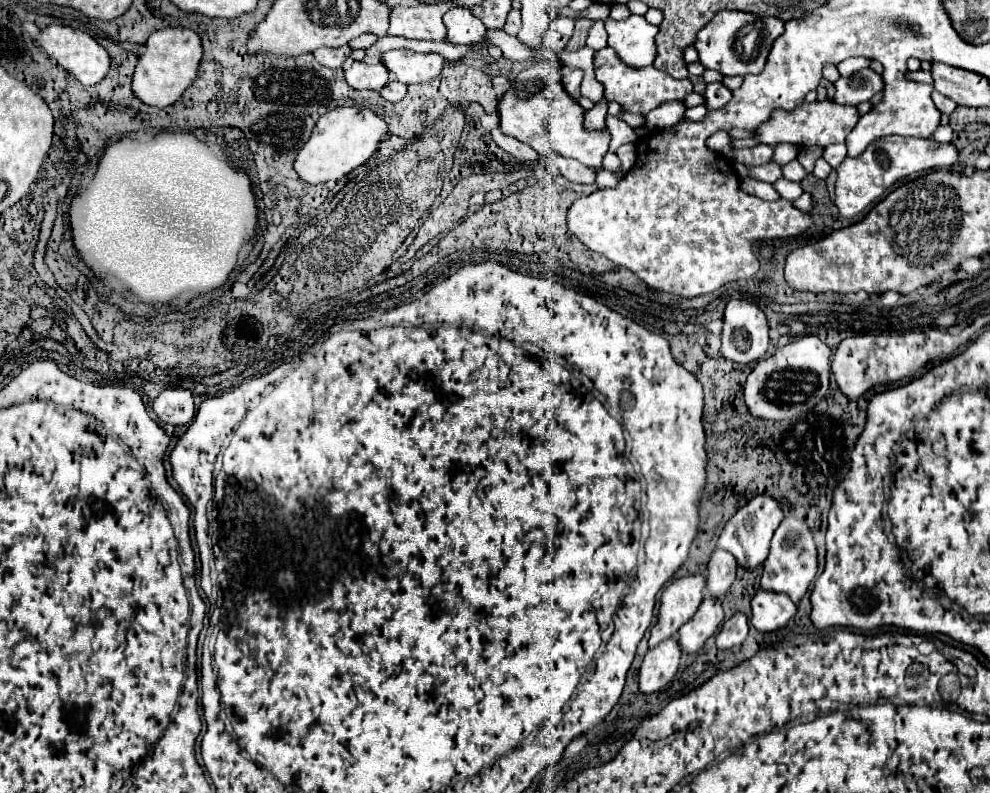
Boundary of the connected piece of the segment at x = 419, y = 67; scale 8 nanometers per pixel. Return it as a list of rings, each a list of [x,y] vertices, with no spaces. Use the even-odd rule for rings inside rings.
[[[389,50],[383,54],[391,80],[403,84],[423,84],[441,76],[445,58],[439,54],[417,54],[411,50]]]

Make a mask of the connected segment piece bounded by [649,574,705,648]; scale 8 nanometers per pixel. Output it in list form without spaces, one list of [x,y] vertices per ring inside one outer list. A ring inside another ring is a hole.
[[[697,574],[675,580],[661,594],[659,618],[651,630],[649,648],[655,648],[659,642],[677,636],[679,628],[695,616],[695,610],[703,600],[703,590],[705,590],[705,576]]]

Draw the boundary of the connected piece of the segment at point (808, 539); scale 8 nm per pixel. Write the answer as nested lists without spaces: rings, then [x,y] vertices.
[[[793,516],[783,518],[783,522],[779,524],[771,540],[771,554],[767,556],[767,562],[763,564],[761,588],[771,590],[771,592],[783,592],[791,598],[791,602],[799,604],[811,580],[815,578],[815,574],[817,574],[817,548],[815,548],[809,528]]]

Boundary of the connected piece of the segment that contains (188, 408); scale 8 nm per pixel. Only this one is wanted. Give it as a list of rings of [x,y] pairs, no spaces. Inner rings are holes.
[[[183,388],[165,390],[153,400],[153,410],[155,410],[155,416],[165,424],[171,424],[171,426],[189,424],[195,416],[193,394]]]

